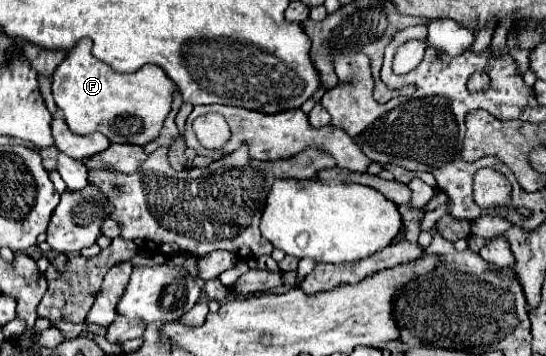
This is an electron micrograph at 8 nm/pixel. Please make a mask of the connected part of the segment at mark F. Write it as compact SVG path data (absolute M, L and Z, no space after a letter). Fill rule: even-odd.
M79 40L53 74L53 98L65 114L65 122L75 134L101 132L109 142L147 144L159 136L165 116L171 110L171 92L175 84L159 66L143 66L133 74L113 72L105 62L91 54L91 40Z

